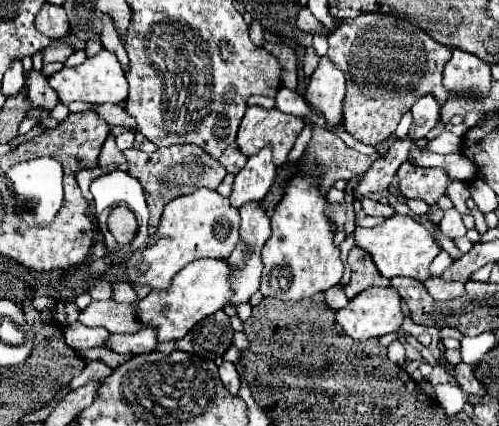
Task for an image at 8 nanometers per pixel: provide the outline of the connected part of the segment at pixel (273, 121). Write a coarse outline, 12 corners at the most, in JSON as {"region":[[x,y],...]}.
{"region":[[247,107],[237,145],[251,157],[265,145],[287,159],[303,119]]}

